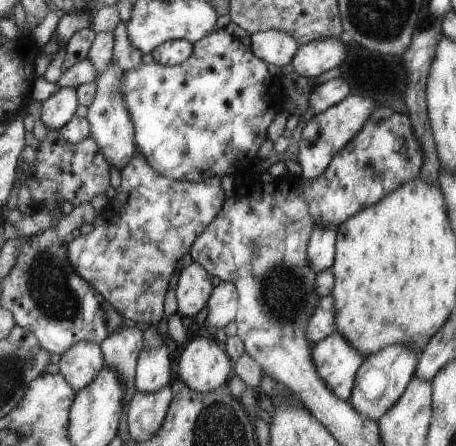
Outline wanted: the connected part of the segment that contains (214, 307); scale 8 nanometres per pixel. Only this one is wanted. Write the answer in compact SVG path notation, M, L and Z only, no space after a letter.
M221 281L214 287L213 296L210 297L207 323L217 329L223 329L237 317L238 292L234 282Z

